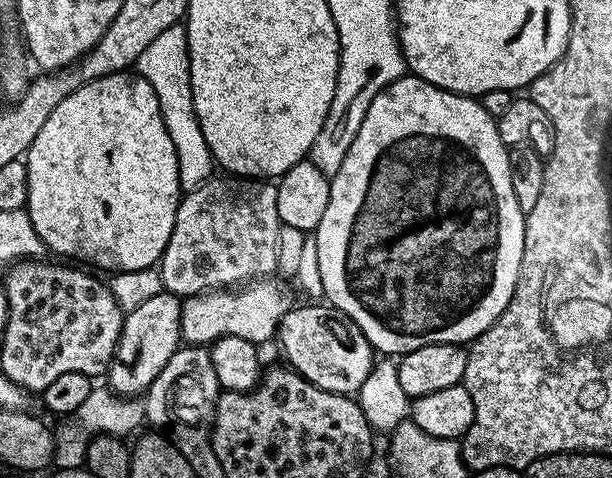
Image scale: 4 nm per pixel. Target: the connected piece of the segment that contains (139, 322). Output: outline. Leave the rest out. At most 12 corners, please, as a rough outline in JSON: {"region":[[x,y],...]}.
{"region":[[163,290],[122,322],[109,390],[138,397],[180,350],[183,300]]}

